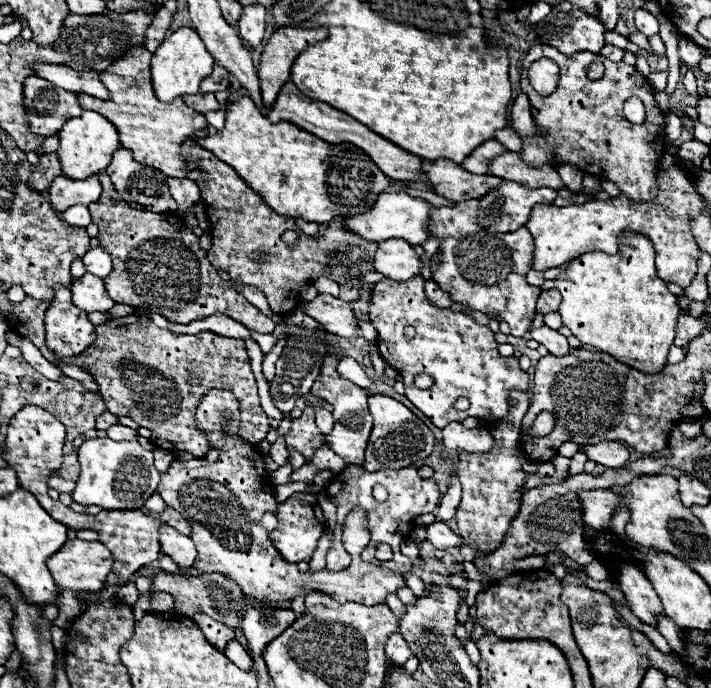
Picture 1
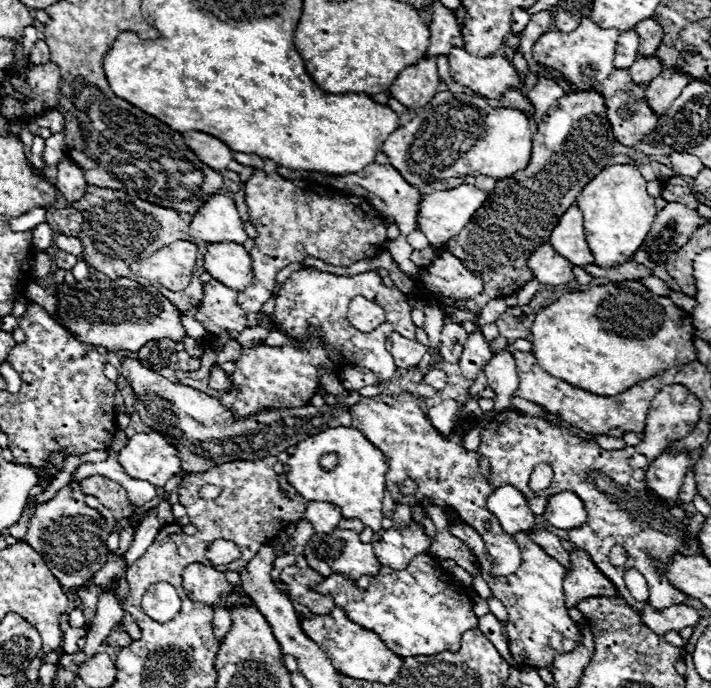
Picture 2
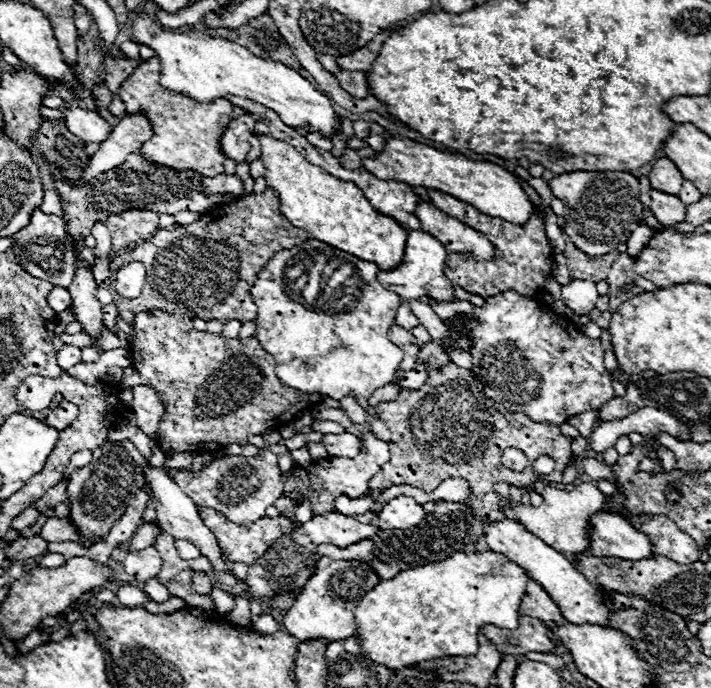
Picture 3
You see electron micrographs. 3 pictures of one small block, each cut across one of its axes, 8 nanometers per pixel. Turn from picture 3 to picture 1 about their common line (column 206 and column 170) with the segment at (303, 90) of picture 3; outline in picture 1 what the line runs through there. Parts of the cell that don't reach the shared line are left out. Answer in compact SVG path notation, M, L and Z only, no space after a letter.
M178 28L174 34L170 34L154 52L152 56L152 86L154 94L162 102L170 102L178 96L184 94L198 94L200 92L200 82L212 74L214 68L214 58L210 52L204 48L204 42L192 28Z

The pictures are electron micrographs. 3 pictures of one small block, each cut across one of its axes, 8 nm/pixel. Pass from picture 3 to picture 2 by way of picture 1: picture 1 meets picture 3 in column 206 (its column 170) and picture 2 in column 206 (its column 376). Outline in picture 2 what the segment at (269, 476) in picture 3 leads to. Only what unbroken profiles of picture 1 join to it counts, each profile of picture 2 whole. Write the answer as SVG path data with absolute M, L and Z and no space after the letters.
M198 562L186 566L182 574L182 586L186 594L194 598L194 602L202 602L208 606L218 604L220 596L234 590L232 584L228 584L228 580L224 578L224 572L218 572L214 566L204 566Z

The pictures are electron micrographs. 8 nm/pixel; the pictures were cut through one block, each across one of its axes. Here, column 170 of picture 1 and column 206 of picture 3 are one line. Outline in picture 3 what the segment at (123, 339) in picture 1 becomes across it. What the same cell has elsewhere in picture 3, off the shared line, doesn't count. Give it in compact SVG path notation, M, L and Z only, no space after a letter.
M148 310L136 316L134 322L136 336L130 342L132 366L140 374L142 382L156 386L168 404L168 414L158 428L160 450L168 456L178 452L192 452L194 448L218 450L228 444L248 444L250 434L264 434L266 430L278 430L292 422L296 414L312 410L322 402L320 394L302 394L300 390L290 390L276 376L276 364L270 354L266 354L256 338L222 338L218 334L200 332L192 326L188 316L168 314L162 310Z

